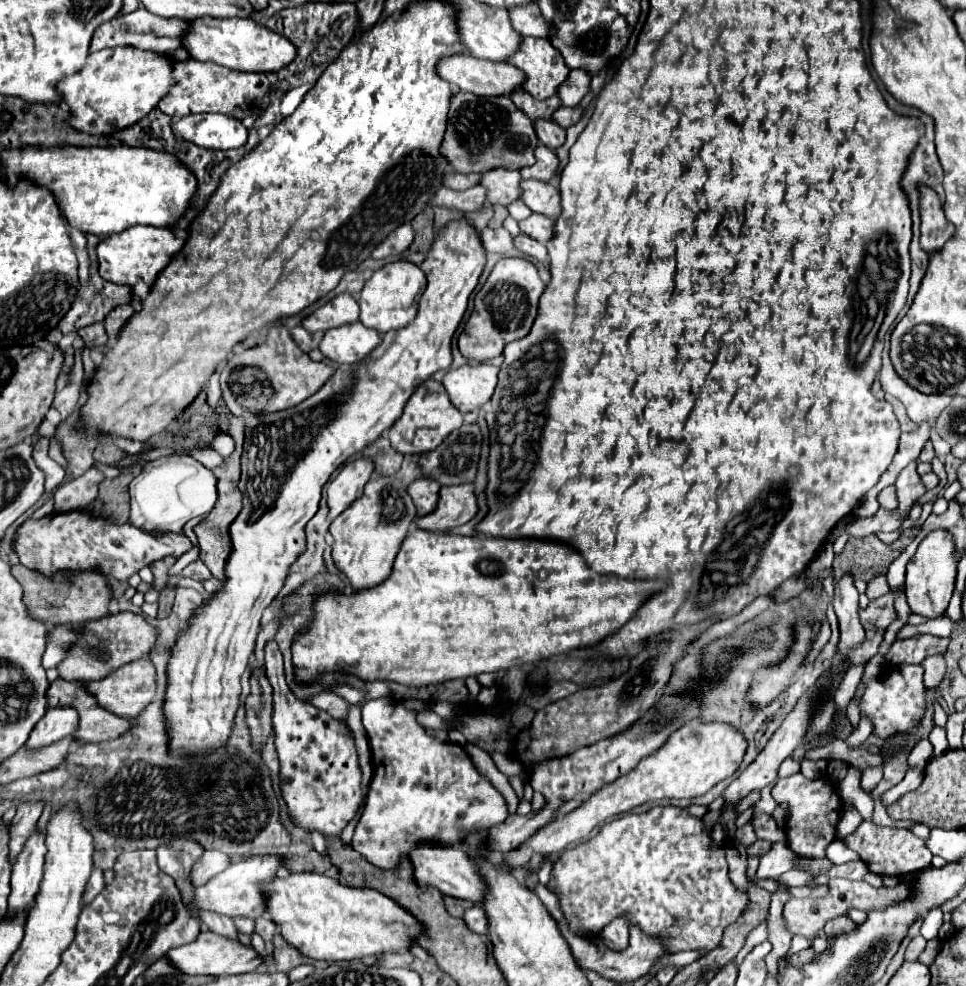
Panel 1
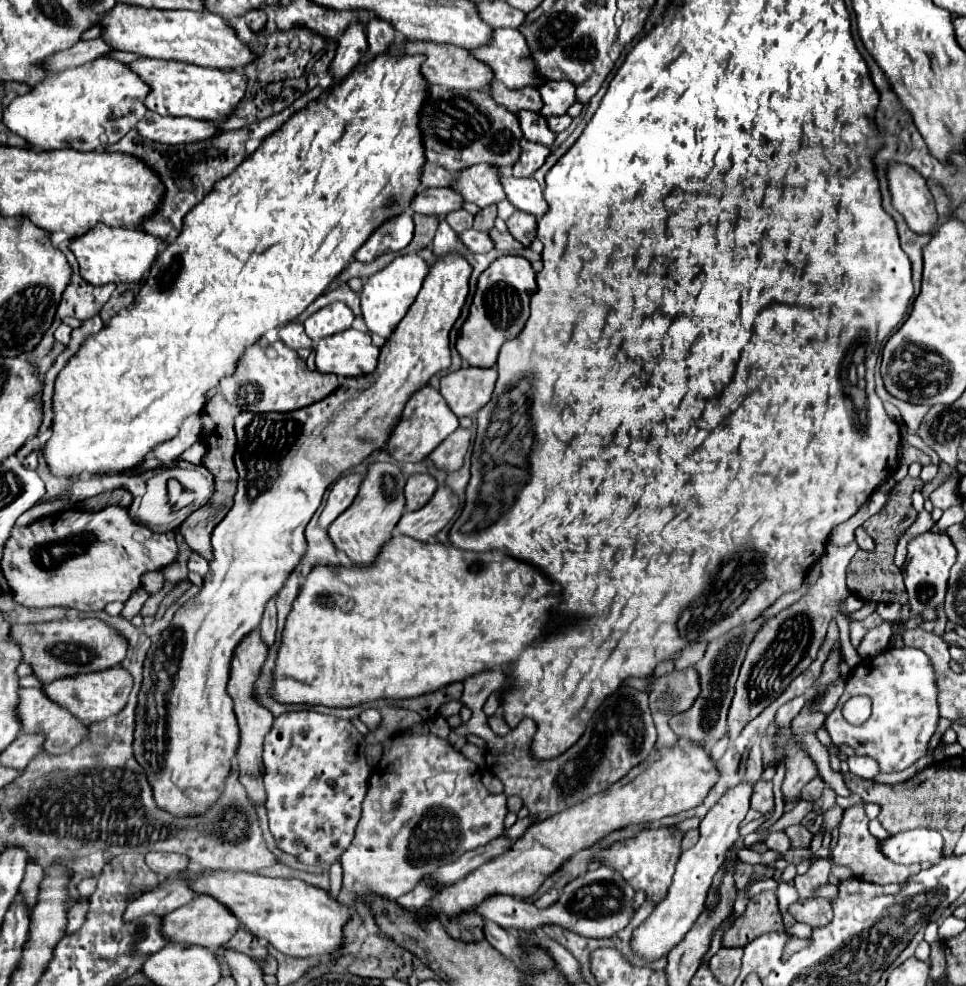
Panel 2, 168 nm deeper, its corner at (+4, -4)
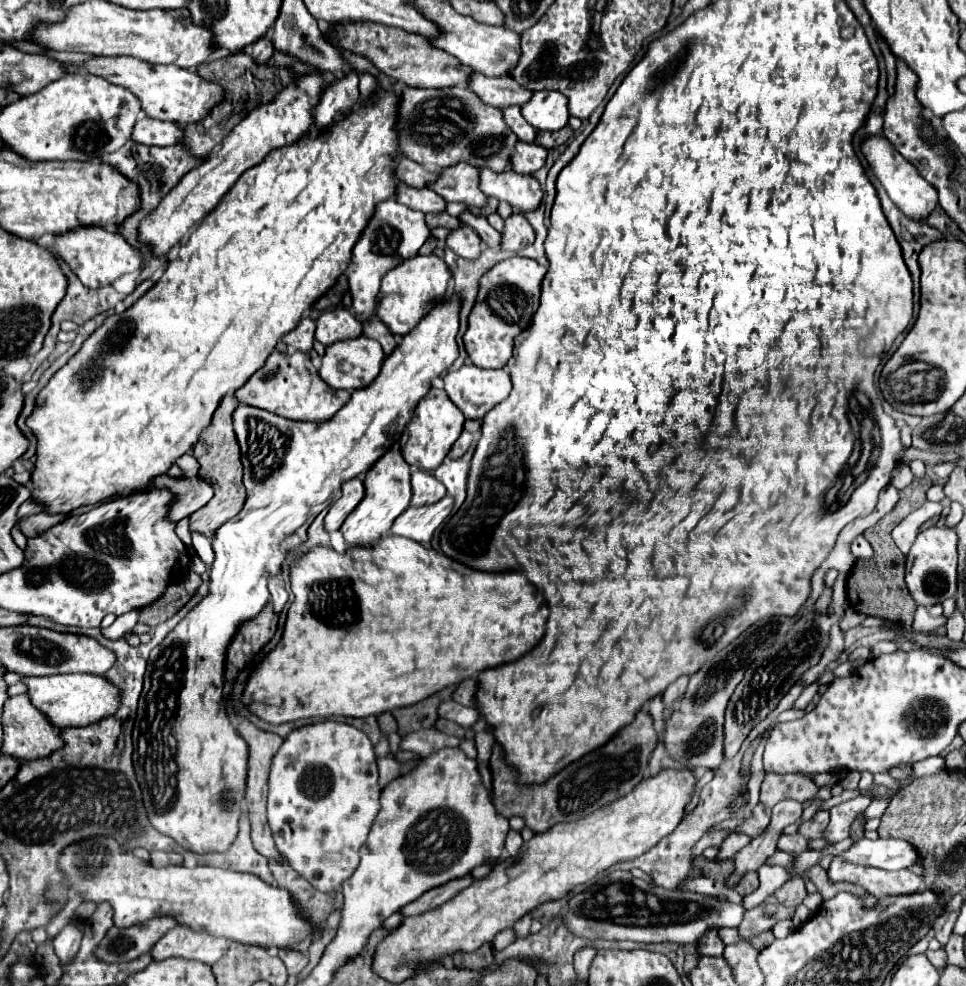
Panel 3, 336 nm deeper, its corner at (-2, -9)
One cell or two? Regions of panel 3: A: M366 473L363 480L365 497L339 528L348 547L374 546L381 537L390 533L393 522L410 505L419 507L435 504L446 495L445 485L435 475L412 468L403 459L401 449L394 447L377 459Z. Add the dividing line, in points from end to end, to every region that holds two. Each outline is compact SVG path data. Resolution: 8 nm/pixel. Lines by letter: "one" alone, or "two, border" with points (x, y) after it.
A: two, border (412, 468), (409, 479), (411, 489), (410, 504)

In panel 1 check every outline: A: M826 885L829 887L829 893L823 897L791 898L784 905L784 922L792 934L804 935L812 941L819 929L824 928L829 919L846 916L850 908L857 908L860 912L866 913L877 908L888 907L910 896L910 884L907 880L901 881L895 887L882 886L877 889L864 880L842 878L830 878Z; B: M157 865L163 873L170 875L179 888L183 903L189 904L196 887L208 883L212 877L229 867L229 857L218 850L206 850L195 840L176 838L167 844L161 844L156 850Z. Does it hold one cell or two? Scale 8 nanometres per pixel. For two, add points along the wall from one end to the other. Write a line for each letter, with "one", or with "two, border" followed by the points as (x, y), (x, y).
A: one
B: two, border (205, 849), (191, 865), (189, 871), (190, 884), (194, 888)

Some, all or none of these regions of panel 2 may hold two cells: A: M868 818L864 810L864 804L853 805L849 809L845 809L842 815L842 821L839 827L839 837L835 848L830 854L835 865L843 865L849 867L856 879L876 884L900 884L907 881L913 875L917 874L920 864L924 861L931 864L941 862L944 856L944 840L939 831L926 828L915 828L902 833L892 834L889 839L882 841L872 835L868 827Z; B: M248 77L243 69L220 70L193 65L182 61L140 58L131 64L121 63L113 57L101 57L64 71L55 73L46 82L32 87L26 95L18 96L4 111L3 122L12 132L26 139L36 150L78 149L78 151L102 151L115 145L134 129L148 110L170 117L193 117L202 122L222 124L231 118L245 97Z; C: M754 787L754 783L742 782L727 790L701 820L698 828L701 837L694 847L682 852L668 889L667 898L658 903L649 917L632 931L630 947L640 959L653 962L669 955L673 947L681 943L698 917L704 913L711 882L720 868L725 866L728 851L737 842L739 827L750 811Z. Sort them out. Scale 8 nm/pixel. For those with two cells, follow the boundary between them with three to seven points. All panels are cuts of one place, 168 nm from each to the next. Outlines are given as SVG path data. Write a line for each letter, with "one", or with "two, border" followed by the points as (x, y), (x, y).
A: two, border (883, 841), (881, 843), (881, 850), (894, 862), (919, 864)
B: two, border (130, 64), (149, 88), (149, 92), (145, 97), (147, 110)
C: one

